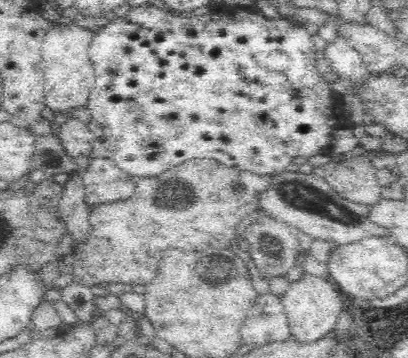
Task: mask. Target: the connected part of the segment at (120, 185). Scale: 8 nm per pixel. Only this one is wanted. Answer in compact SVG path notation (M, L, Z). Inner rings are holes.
M111 157L91 158L82 173L85 184L84 201L90 209L134 194L134 176L122 170Z

